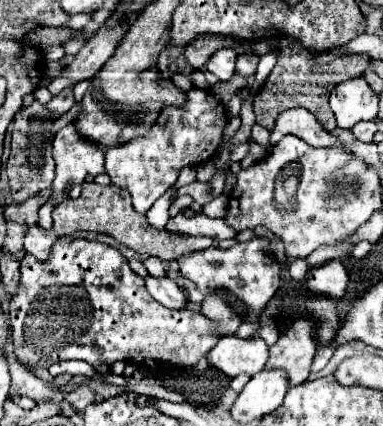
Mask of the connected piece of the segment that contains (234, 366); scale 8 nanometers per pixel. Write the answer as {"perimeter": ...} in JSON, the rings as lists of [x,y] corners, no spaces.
{"perimeter":[[[257,334],[251,338],[223,336],[217,346],[209,352],[211,366],[219,368],[227,376],[235,378],[239,374],[257,374],[265,368],[269,358],[269,346]]]}

